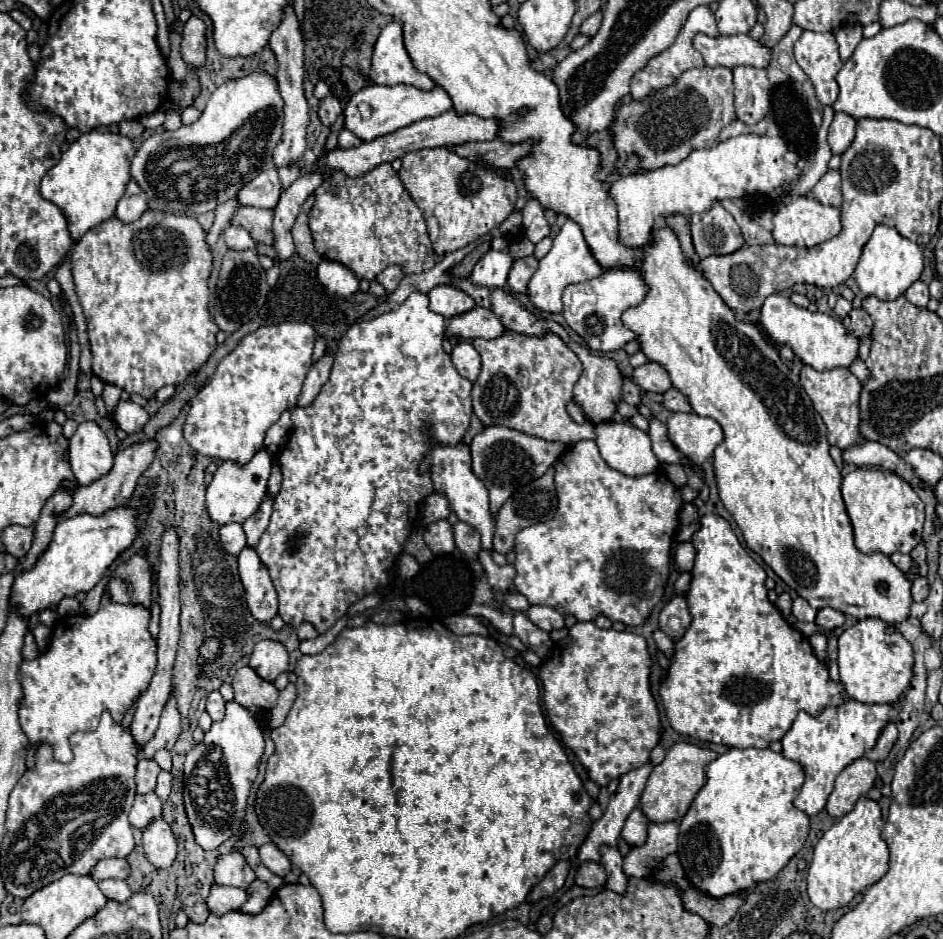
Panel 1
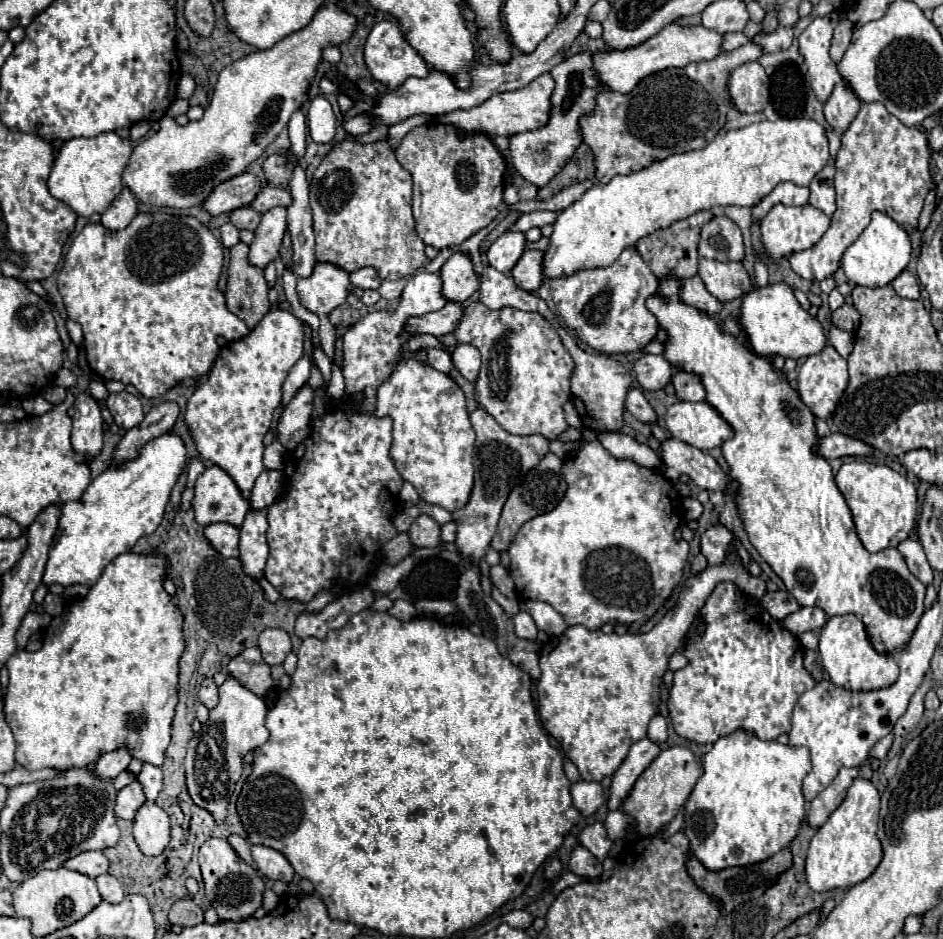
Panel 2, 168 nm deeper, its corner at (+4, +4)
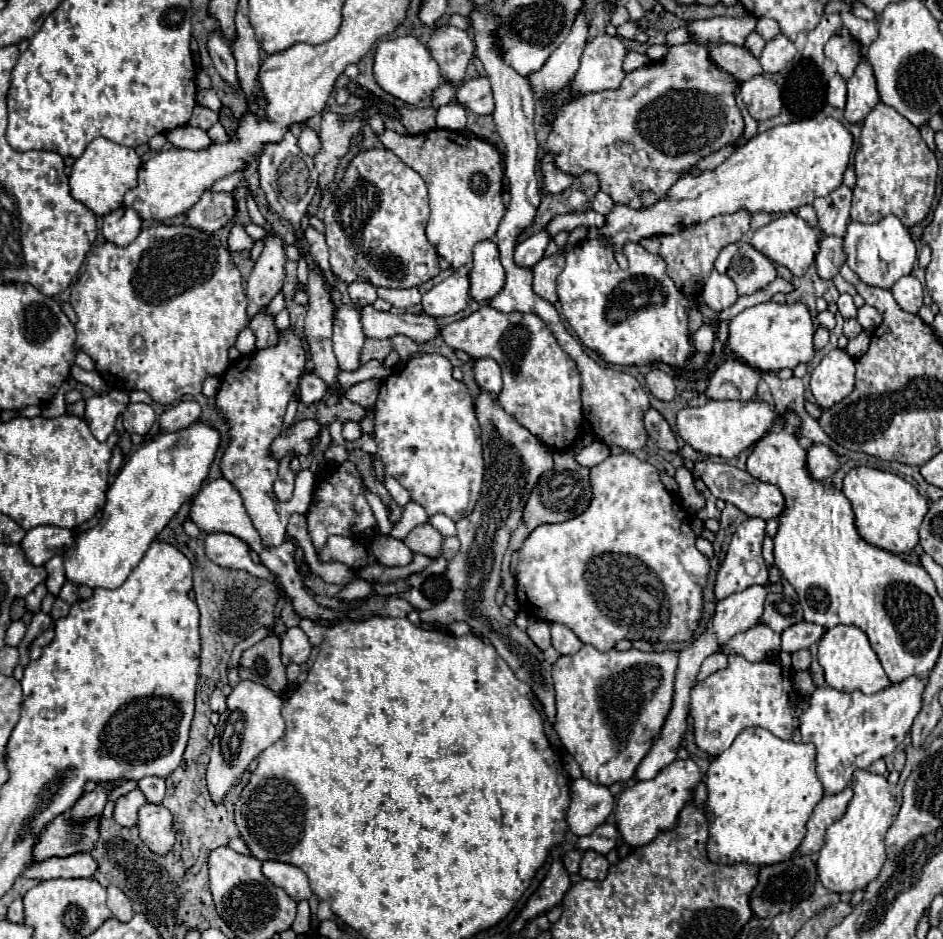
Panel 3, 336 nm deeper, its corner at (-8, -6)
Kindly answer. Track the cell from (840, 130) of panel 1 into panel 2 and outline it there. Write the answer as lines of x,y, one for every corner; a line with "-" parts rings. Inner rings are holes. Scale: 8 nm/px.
841,80
835,88
833,94
829,96
829,100
825,102
825,118
827,122
835,128
835,132
845,132
845,128
849,126
849,122
853,122
853,118
859,112
859,98
855,96
855,92
849,88
847,80

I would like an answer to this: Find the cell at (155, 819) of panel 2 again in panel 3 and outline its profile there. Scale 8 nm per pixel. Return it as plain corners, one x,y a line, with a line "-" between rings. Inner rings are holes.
145,804
139,810
139,836
143,844
159,854
165,856
173,850
175,844
175,830
173,830
173,816
161,804

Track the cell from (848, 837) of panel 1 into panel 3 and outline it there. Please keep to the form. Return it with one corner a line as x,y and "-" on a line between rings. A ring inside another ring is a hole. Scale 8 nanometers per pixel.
857,770
853,792
845,816
827,828
825,844
817,856
817,874
829,892
863,890
879,876
879,870
885,864
885,834
895,818
895,800
889,792
887,778

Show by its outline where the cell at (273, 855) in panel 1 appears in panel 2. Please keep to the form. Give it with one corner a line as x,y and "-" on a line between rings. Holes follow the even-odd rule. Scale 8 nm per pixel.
253,846
251,856
257,864
257,870
267,876
269,880
281,880
281,882
291,882
293,878
293,866
287,862
287,858
267,846

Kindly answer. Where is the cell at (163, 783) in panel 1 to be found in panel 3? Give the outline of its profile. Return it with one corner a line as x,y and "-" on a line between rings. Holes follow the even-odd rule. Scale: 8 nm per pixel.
149,776
149,778
141,778
139,780
139,790
145,794
145,798
151,804
159,804
165,796
165,780
157,778
157,776

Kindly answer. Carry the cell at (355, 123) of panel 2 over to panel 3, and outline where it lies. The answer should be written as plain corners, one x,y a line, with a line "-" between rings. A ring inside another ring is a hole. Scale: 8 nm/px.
441,128
415,136
383,130
377,138
425,180
431,206
427,240
437,248
437,254
453,268
469,266
473,246
481,240
491,240
505,214
501,198
503,162
497,148
487,140
467,138
461,132

